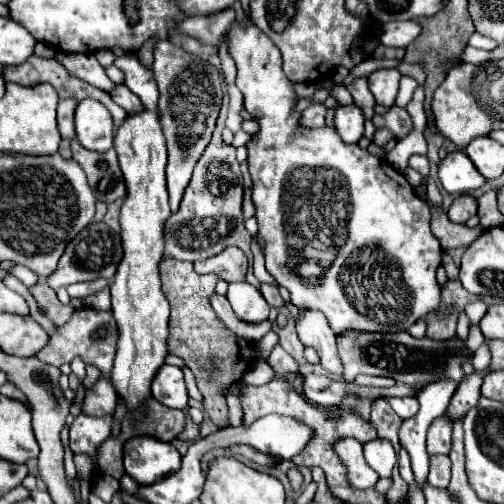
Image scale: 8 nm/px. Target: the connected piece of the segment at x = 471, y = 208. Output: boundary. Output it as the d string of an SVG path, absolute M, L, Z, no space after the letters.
M459 195L449 211L447 211L447 217L453 221L453 223L465 223L469 217L473 217L477 213L477 201L471 197L471 195Z

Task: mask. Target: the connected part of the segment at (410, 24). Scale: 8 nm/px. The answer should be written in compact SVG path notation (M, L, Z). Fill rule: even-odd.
M393 21L385 23L379 31L379 41L387 47L407 47L417 39L421 27L415 21Z

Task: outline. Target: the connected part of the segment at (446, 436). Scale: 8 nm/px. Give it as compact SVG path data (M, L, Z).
M443 415L435 419L427 431L427 453L433 455L449 455L451 451L451 421Z

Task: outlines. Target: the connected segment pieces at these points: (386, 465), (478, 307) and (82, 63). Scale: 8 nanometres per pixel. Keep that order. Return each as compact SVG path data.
M375 439L365 445L365 461L379 473L379 477L391 477L391 469L397 463L395 449L389 439Z
M475 301L468 304L464 311L469 317L471 323L477 325L477 323L481 321L481 317L485 315L485 311L487 311L487 305L485 305L483 301Z
M59 51L55 55L55 59L61 61L71 75L75 75L75 77L91 83L91 85L95 85L97 89L103 89L103 91L109 93L111 89L117 87L105 75L103 67L99 65L99 61L95 61L95 55L91 55L91 53L63 53L63 51Z

